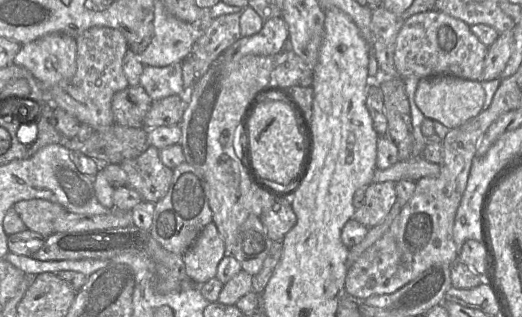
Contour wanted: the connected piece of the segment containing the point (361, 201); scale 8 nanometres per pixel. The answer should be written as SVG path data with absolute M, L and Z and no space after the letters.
M371 182L357 189L353 196L355 212L352 218L367 228L379 224L397 201L395 183Z

